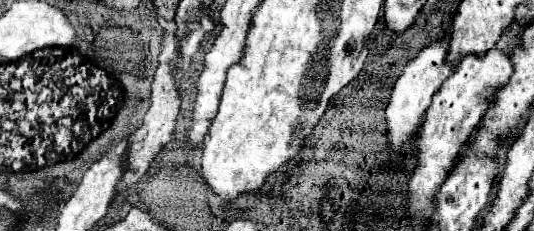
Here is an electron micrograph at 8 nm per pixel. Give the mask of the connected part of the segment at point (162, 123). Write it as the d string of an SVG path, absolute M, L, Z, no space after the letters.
M166 27L166 37L164 37L164 43L162 43L162 53L160 53L160 65L156 69L156 75L154 75L154 83L152 83L152 105L150 109L146 111L146 117L144 117L144 123L138 131L134 131L130 135L130 145L128 145L128 157L126 157L126 163L128 163L128 169L122 177L122 183L118 185L118 191L126 189L128 185L136 183L150 167L152 159L156 157L156 153L172 139L172 131L174 131L174 121L176 121L176 115L178 115L178 109L180 109L180 97L178 97L178 89L176 89L176 83L174 83L174 77L172 77L172 69L170 69L170 63L178 57L178 49L176 49L176 37L174 37L174 29Z

